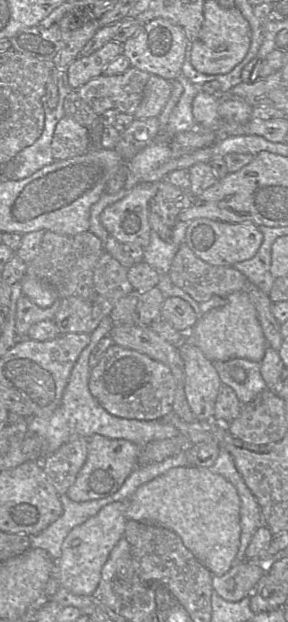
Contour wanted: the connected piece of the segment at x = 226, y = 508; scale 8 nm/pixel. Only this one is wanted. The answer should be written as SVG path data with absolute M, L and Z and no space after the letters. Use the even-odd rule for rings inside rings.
M210 468L169 469L137 488L125 516L127 520L153 524L178 534L185 547L212 575L224 575L234 565L241 537L240 498L235 486Z

